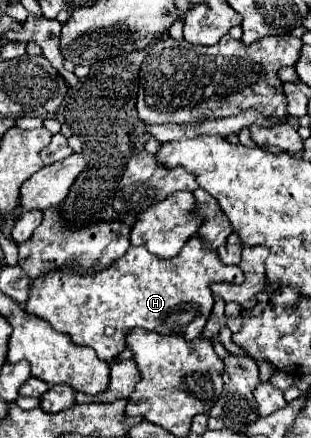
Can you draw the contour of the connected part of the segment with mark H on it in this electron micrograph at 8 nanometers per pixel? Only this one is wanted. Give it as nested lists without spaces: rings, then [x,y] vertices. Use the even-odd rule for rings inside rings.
[[[190,237],[188,243],[182,247],[182,251],[168,261],[150,255],[146,247],[130,247],[126,255],[106,271],[98,271],[82,277],[74,273],[56,271],[52,275],[34,279],[30,283],[30,299],[26,301],[26,313],[38,315],[46,323],[50,323],[56,331],[66,333],[74,343],[92,347],[102,361],[110,361],[124,351],[122,333],[134,327],[142,327],[162,335],[182,335],[188,341],[196,339],[202,333],[214,307],[214,297],[210,287],[220,281],[240,285],[244,281],[244,273],[240,271],[238,265],[224,265],[218,259],[216,251],[202,251],[198,237]]]

